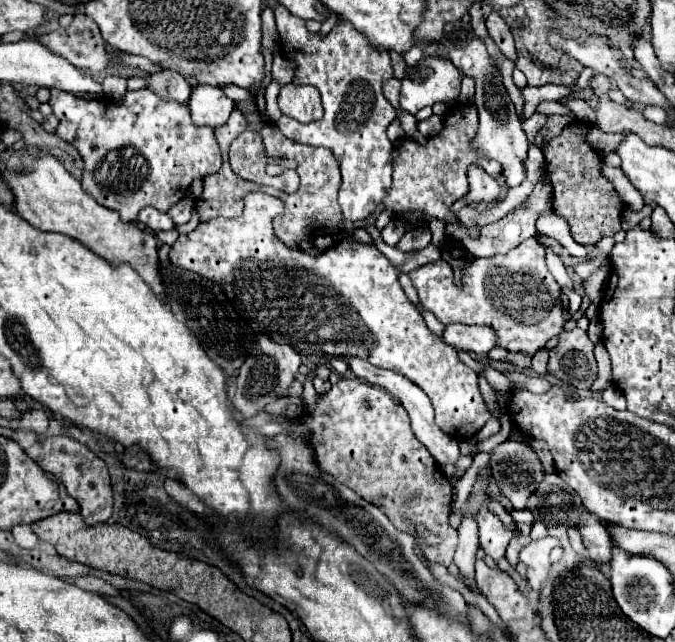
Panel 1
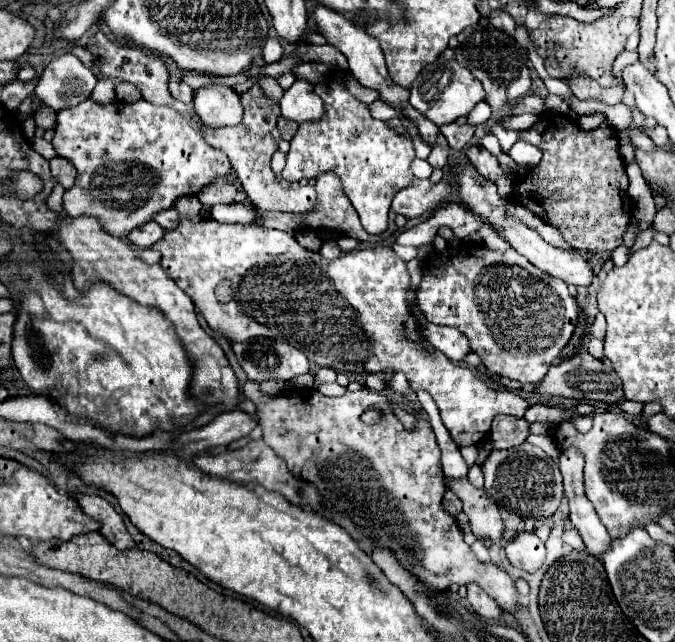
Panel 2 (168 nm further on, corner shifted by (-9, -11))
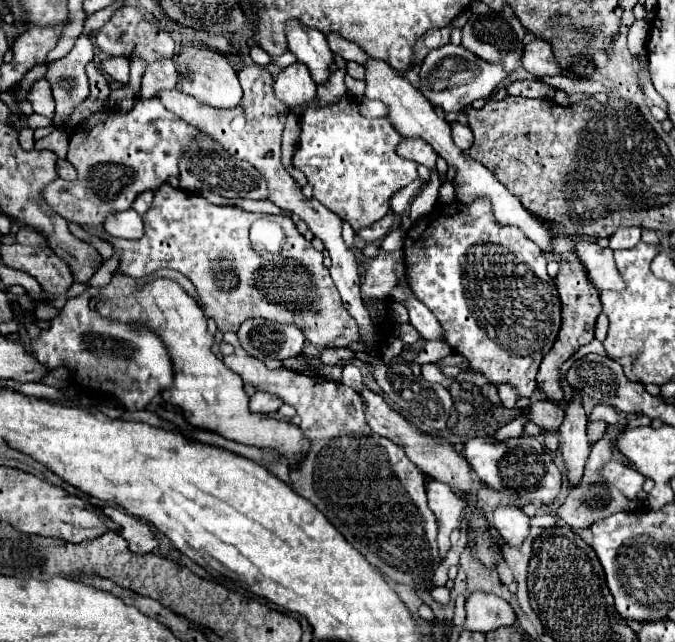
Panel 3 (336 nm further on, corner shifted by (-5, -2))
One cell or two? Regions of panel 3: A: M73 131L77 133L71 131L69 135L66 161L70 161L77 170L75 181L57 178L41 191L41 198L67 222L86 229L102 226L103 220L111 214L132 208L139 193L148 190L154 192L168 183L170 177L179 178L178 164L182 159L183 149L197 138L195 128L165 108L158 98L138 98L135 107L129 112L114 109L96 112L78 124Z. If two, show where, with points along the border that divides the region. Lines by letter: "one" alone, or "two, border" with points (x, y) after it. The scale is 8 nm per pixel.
A: one

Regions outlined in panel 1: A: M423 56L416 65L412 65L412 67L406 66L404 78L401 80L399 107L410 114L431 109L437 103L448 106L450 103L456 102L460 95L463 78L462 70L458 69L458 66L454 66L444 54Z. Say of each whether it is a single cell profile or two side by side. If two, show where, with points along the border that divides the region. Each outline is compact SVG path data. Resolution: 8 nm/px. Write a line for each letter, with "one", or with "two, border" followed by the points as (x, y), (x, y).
A: one

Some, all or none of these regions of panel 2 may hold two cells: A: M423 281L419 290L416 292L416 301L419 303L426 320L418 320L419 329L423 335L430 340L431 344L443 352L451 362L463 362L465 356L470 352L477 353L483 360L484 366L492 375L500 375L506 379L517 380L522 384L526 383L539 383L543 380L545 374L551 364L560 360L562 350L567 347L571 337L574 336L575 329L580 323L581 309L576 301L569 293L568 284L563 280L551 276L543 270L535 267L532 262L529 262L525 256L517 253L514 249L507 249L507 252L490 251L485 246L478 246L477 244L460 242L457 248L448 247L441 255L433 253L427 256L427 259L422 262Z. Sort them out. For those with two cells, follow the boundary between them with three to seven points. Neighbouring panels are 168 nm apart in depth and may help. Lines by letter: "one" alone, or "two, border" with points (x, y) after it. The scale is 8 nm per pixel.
A: two, border (425, 320), (440, 325), (456, 327), (467, 338), (472, 350)

